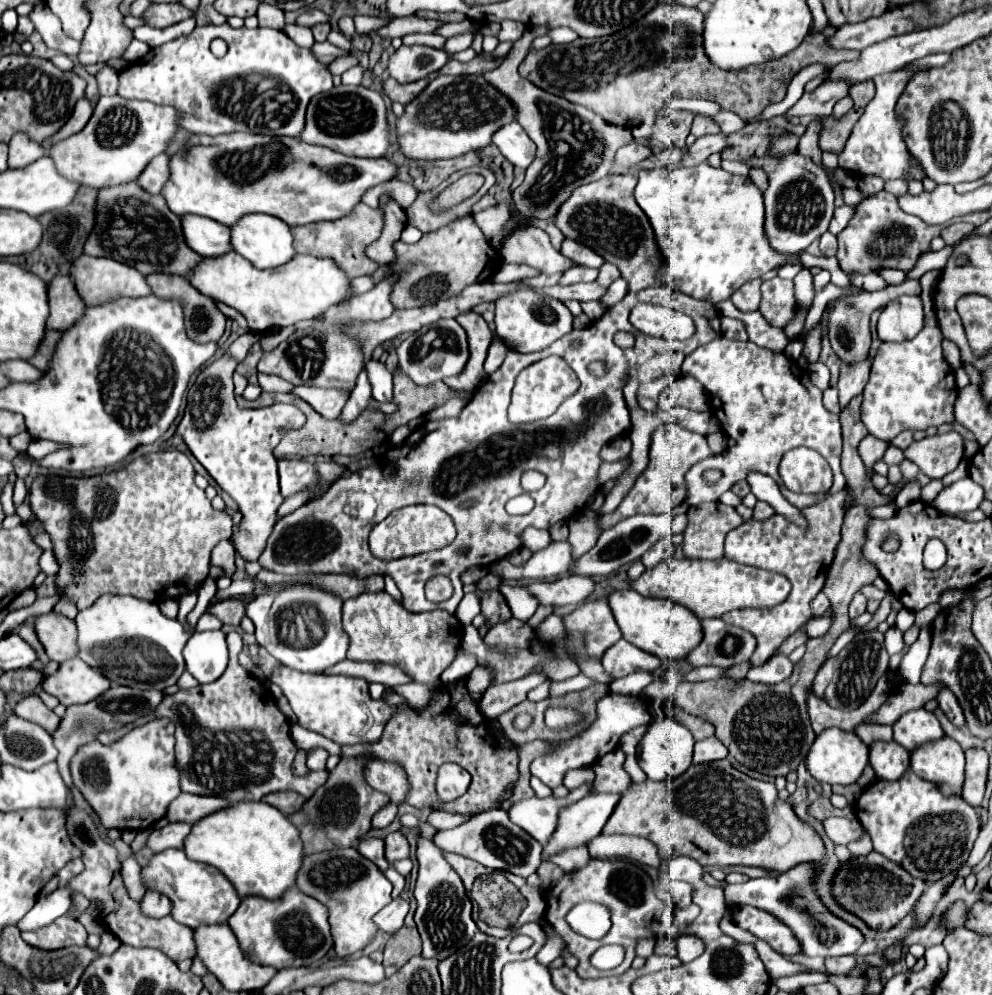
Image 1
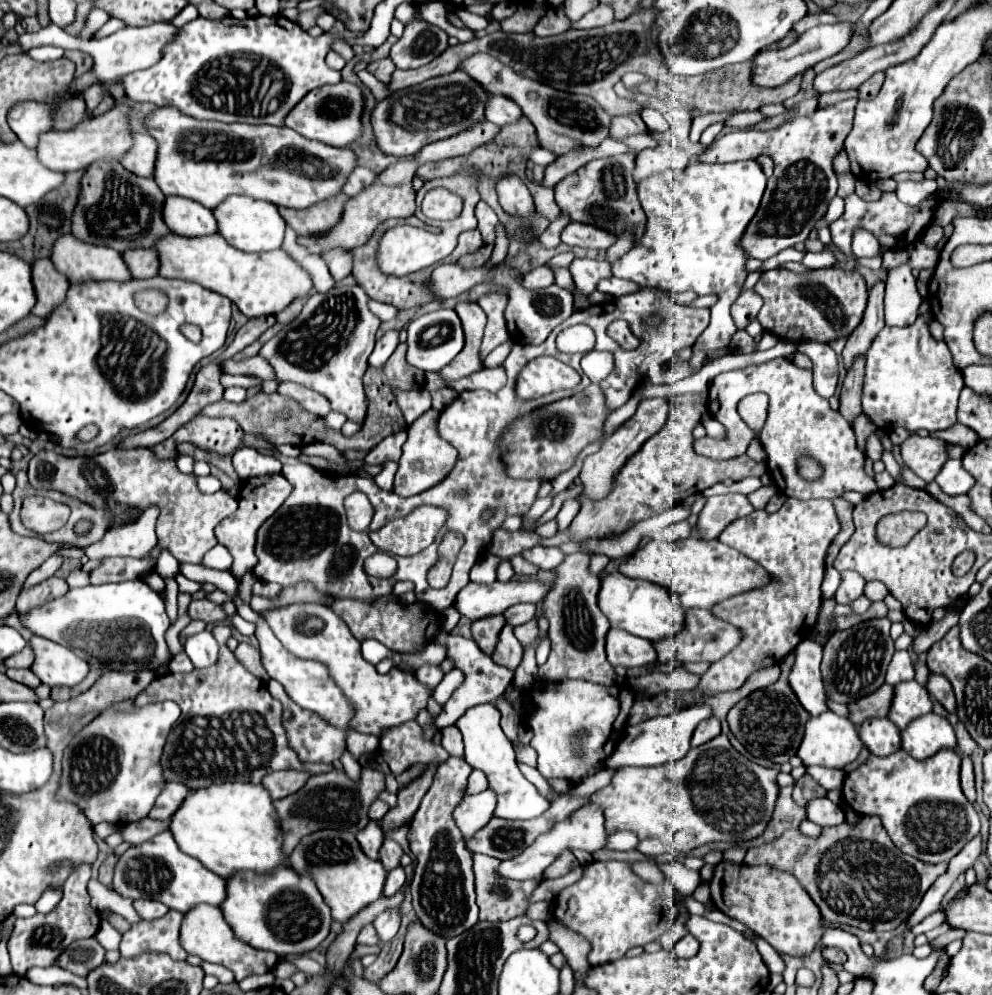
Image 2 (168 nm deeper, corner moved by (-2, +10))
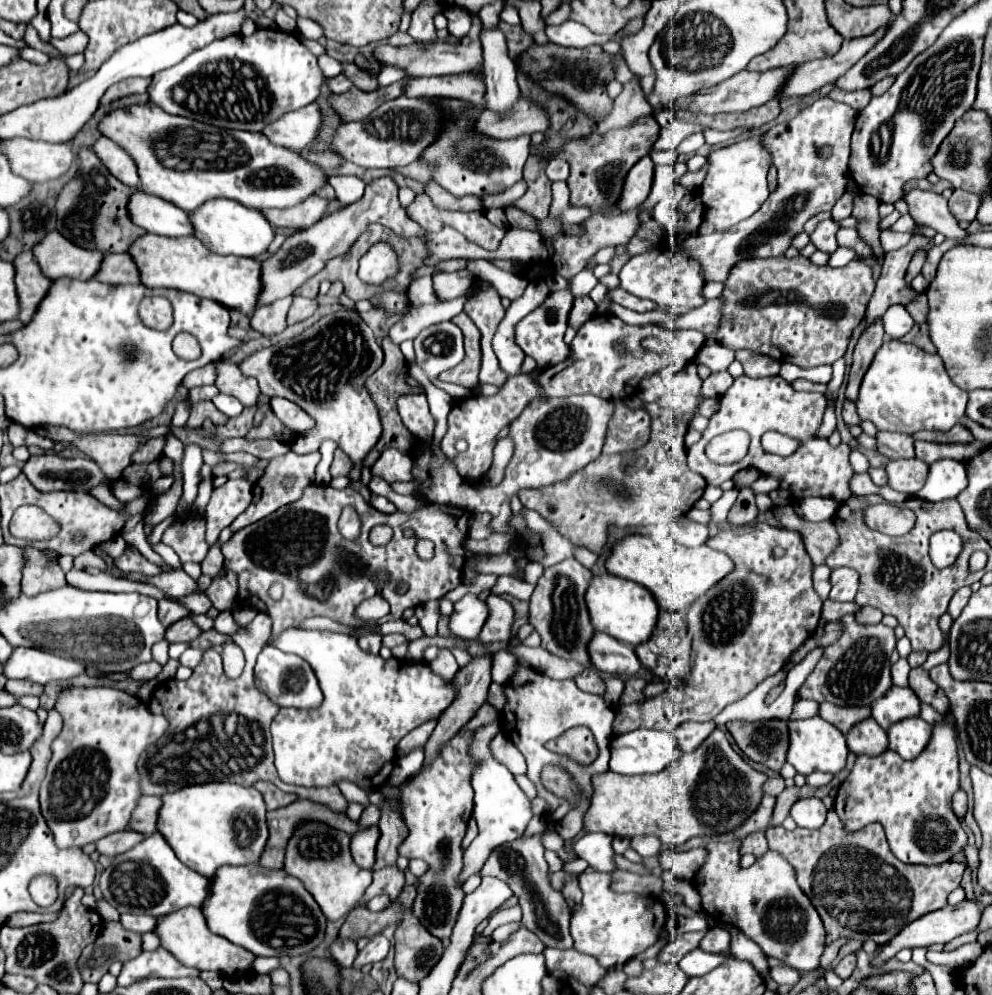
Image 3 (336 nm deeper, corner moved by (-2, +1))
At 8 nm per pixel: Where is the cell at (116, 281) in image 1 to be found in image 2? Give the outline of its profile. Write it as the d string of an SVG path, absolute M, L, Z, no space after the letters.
M64 234L62 238L58 238L58 242L54 244L52 250L52 262L58 268L58 272L62 272L70 284L82 284L82 282L100 282L100 280L116 280L116 282L128 282L134 276L130 274L122 254L118 254L116 250L110 250L106 246L90 246L86 242L78 242L72 234Z

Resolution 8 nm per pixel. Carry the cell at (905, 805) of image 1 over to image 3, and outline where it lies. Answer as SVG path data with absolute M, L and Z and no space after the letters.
M948 711L944 721L934 723L932 739L918 759L904 761L894 751L884 751L876 757L860 755L838 789L834 811L842 819L846 831L858 831L874 821L882 823L892 853L904 863L942 863L952 859L966 845L962 823L950 807L952 795L960 787L958 777L956 727Z

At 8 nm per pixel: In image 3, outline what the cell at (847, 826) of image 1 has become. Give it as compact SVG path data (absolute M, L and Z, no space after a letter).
M808 797L808 799L798 799L794 807L790 809L790 817L796 821L798 827L806 829L818 829L826 821L828 809L818 797Z

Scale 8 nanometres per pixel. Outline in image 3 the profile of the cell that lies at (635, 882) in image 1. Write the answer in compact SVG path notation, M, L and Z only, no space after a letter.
M582 873L580 889L584 893L582 907L572 915L570 935L574 939L574 949L598 959L602 967L612 967L626 963L630 957L646 951L658 941L658 931L654 931L654 915L648 909L652 899L636 893L614 893L610 889L610 873Z

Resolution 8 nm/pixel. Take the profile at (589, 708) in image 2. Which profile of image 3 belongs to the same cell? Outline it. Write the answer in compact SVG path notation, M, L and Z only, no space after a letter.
M520 663L514 667L514 675L510 677L510 681L504 685L504 695L506 695L506 705L500 713L500 723L502 729L506 731L506 737L514 743L514 747L526 757L526 777L534 783L538 797L546 801L548 809L544 813L546 823L558 823L570 809L570 805L558 797L554 797L550 791L546 791L540 783L540 771L544 765L548 763L560 763L562 757L554 755L552 751L544 749L544 743L562 735L564 731L568 731L570 727L578 727L584 725L592 731L600 755L594 763L590 765L580 765L576 763L576 783L580 785L580 789L586 795L592 795L592 787L590 787L590 777L594 773L604 773L608 771L608 759L610 759L610 751L608 751L608 739L612 741L612 721L614 721L614 711L610 707L606 707L604 699L600 695L590 695L584 693L576 687L574 681L566 679L566 681L556 681L550 679L530 667L522 667Z

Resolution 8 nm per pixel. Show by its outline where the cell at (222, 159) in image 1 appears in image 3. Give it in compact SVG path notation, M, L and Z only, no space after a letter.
M138 103L126 109L112 109L100 119L98 131L110 141L118 143L130 157L134 157L134 163L138 167L138 175L142 181L142 191L156 195L164 201L170 201L176 207L184 209L186 213L194 211L204 201L210 201L216 197L234 199L258 211L272 209L272 207L286 209L286 207L294 207L294 203L302 203L306 197L314 195L326 183L326 175L322 173L320 167L302 159L296 151L272 145L262 133L218 129L218 127L200 123L196 119L170 115L154 103Z

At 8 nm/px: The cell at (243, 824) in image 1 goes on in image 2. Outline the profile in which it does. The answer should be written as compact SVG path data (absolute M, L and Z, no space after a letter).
M226 782L194 790L178 812L172 816L170 832L182 852L198 858L208 870L222 878L234 876L238 870L270 874L286 862L282 850L282 830L268 790L258 784Z

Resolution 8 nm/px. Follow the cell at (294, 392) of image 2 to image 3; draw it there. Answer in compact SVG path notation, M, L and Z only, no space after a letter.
M274 397L270 405L274 409L274 415L282 421L282 425L290 427L290 431L294 431L296 435L314 427L314 419L306 415L306 411L302 411L296 403L290 403L288 399L282 397Z

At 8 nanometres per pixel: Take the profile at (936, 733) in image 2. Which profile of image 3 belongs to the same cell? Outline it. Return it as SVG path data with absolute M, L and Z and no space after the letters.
M910 717L894 723L888 733L888 749L896 751L902 759L914 759L928 745L932 735L932 725L920 717Z

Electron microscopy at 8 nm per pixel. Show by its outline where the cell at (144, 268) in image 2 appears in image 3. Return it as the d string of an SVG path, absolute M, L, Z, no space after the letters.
M104 255L102 267L94 279L110 285L126 285L126 283L140 283L140 273L134 267L130 255Z

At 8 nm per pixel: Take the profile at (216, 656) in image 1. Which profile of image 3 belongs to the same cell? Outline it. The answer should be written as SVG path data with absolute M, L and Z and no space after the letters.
M186 649L182 655L180 655L180 665L186 665L186 667L196 667L202 659L202 651L200 649Z

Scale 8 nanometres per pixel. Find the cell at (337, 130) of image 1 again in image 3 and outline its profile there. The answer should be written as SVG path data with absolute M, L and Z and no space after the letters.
M310 103L304 109L282 115L282 119L270 123L262 135L266 135L266 139L270 139L274 145L282 145L290 151L300 151L312 143L320 125L320 111L314 103Z

